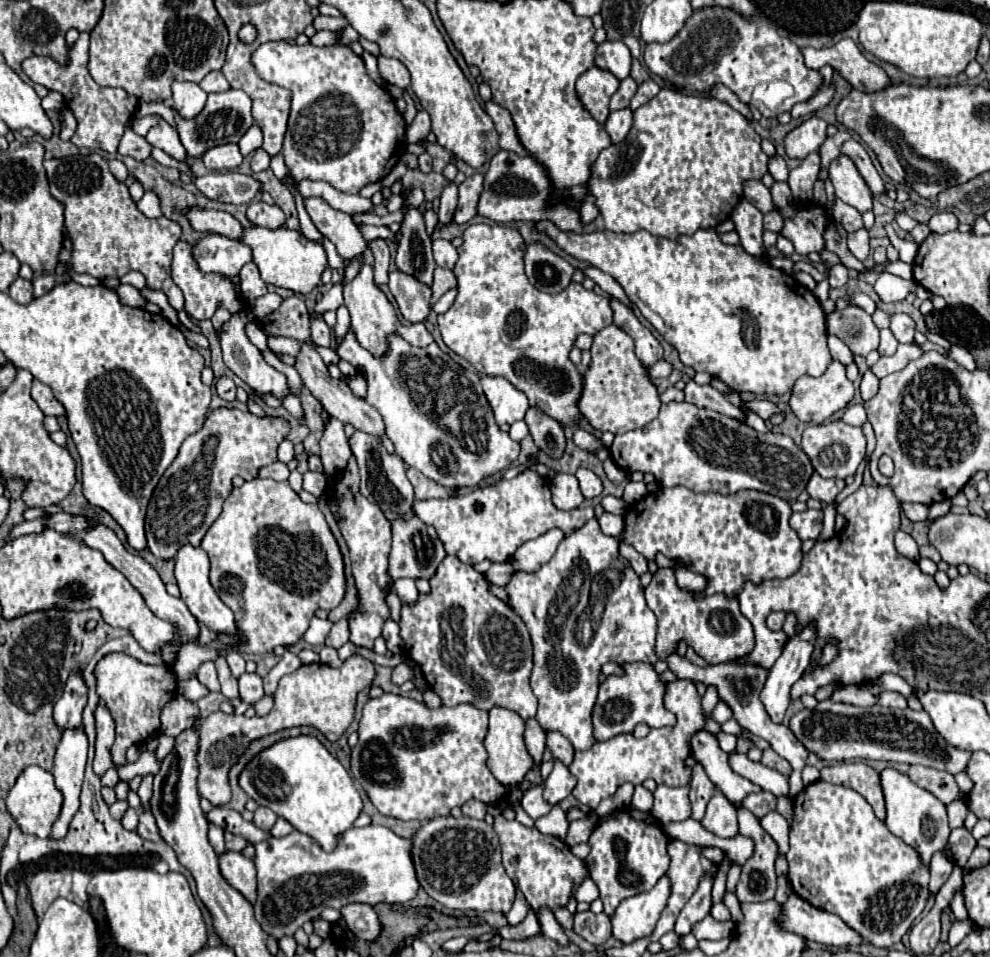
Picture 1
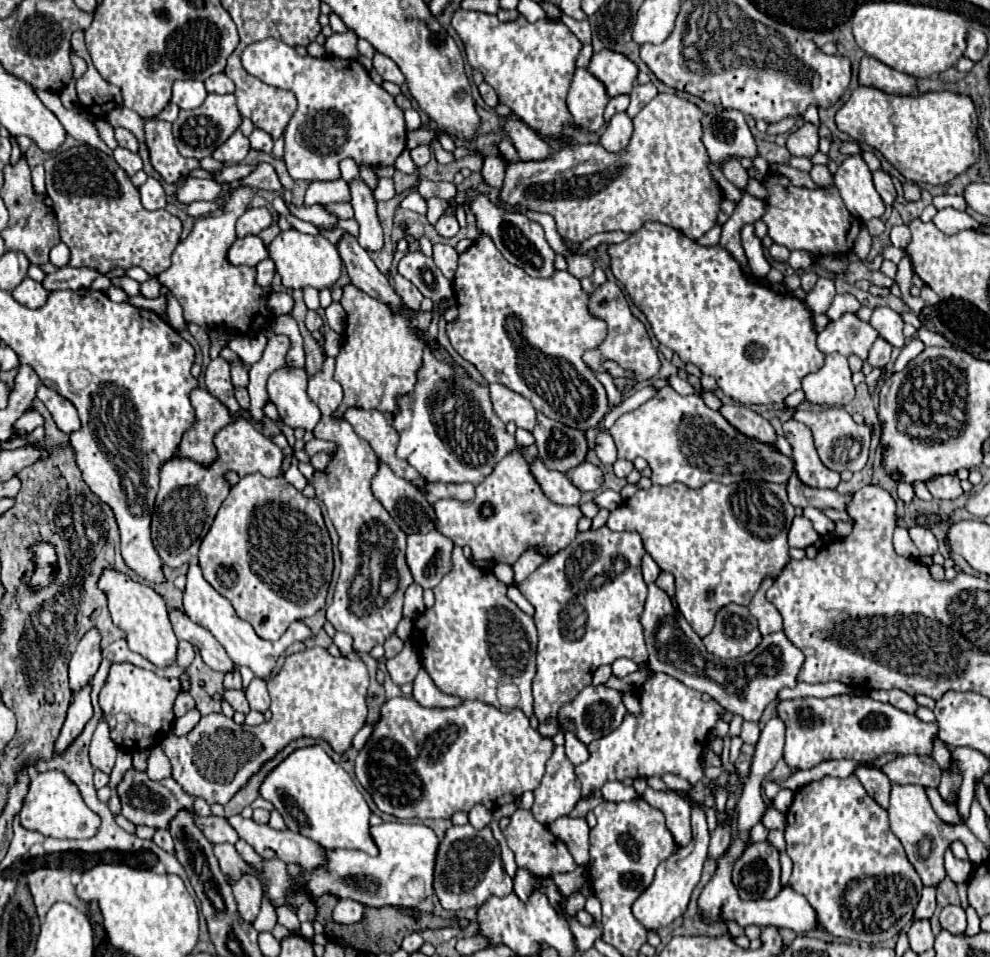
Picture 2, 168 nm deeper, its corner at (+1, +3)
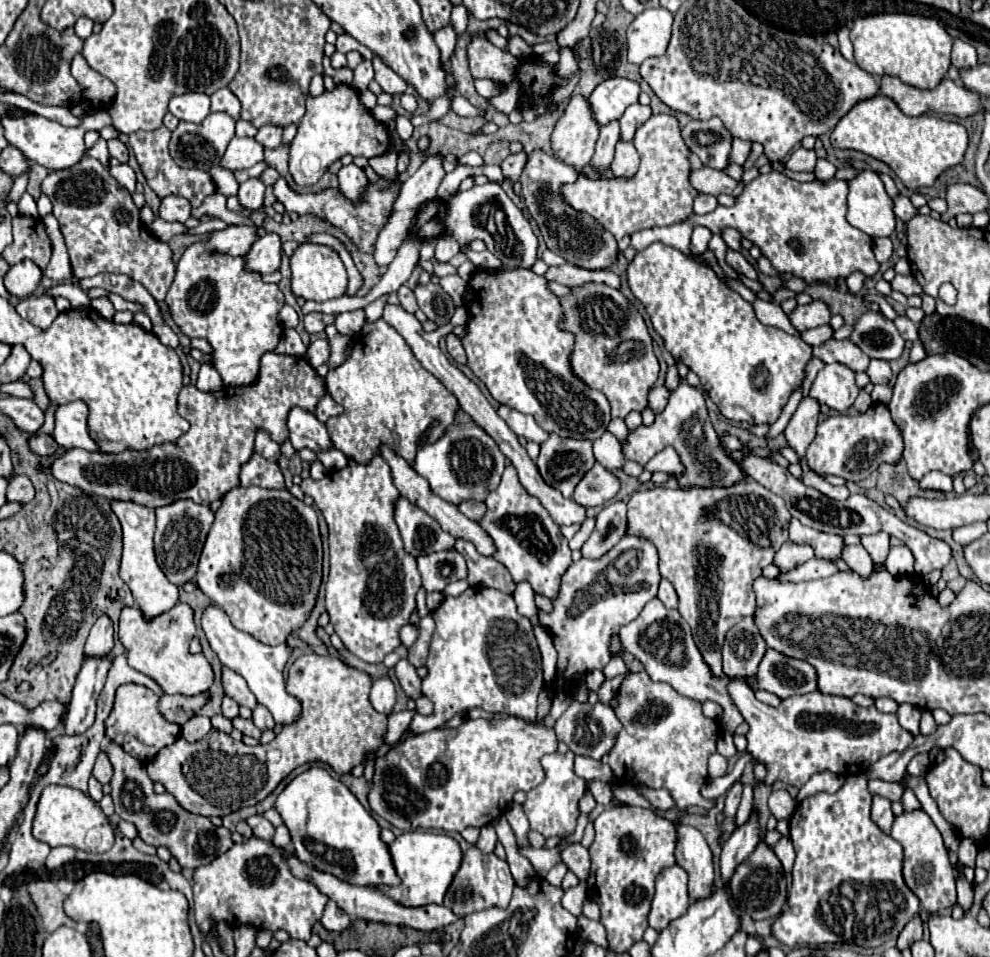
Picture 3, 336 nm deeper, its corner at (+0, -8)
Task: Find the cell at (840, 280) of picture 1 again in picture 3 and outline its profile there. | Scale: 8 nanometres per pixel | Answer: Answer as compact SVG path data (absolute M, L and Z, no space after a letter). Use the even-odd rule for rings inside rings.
M811 301L809 305L797 305L797 309L789 315L791 325L799 333L803 333L811 327L825 325L825 323L829 323L829 319L831 319L831 311L825 301Z

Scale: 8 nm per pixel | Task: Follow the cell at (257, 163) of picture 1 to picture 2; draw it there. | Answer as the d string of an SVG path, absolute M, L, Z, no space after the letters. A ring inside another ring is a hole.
M254 128L254 132L250 134L250 144L254 150L262 150L262 152L272 152L272 144L274 144L274 138L268 136L268 132L260 130L260 128Z

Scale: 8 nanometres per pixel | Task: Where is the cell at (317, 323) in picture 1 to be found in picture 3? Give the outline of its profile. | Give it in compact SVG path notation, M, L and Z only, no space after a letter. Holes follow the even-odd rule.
M309 313L309 315L305 315L305 331L307 331L309 335L323 333L325 325L327 325L327 323L333 323L333 319L335 319L335 317L331 317L331 315L323 315L323 313Z

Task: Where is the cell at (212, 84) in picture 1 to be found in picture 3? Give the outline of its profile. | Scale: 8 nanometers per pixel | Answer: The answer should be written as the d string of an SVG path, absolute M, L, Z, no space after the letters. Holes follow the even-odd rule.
M223 87L211 95L211 111L225 111L231 117L239 119L239 109L241 109L239 99L227 87Z

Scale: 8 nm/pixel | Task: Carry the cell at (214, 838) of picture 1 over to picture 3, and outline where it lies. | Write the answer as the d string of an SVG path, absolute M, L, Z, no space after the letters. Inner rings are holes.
M251 837L247 845L235 845L209 865L195 869L193 875L195 893L195 919L205 935L211 921L227 921L237 927L249 923L257 929L285 929L293 939L309 941L311 927L321 919L329 899L313 887L313 883L291 875L285 857L273 843Z

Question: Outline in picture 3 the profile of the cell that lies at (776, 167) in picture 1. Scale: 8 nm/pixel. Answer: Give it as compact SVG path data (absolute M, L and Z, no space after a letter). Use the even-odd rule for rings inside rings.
M721 119L709 121L691 121L683 127L687 147L699 155L703 165L713 169L729 167L729 153L733 135L721 123Z

